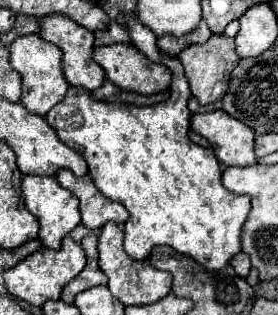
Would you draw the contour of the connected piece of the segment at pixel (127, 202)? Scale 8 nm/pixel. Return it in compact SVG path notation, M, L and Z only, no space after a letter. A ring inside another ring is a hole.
M130 17L126 25L130 29L130 37L134 45L142 53L146 53L147 58L154 62L164 63L166 67L172 69L174 75L172 75L170 97L150 107L134 107L134 105L114 105L114 103L94 101L86 89L70 87L64 101L60 101L58 107L54 107L48 113L46 121L68 147L78 151L84 159L88 155L90 177L94 185L98 187L98 191L110 197L112 201L122 203L128 209L130 219L126 221L126 227L124 227L124 251L132 259L146 261L154 245L156 247L168 245L176 249L178 253L192 257L204 269L218 271L226 267L240 253L240 235L250 213L250 197L228 191L220 181L222 169L214 151L208 147L196 145L194 141L188 139L190 89L184 75L184 67L178 57L162 53L156 47L156 35L148 27L144 27L138 19Z

